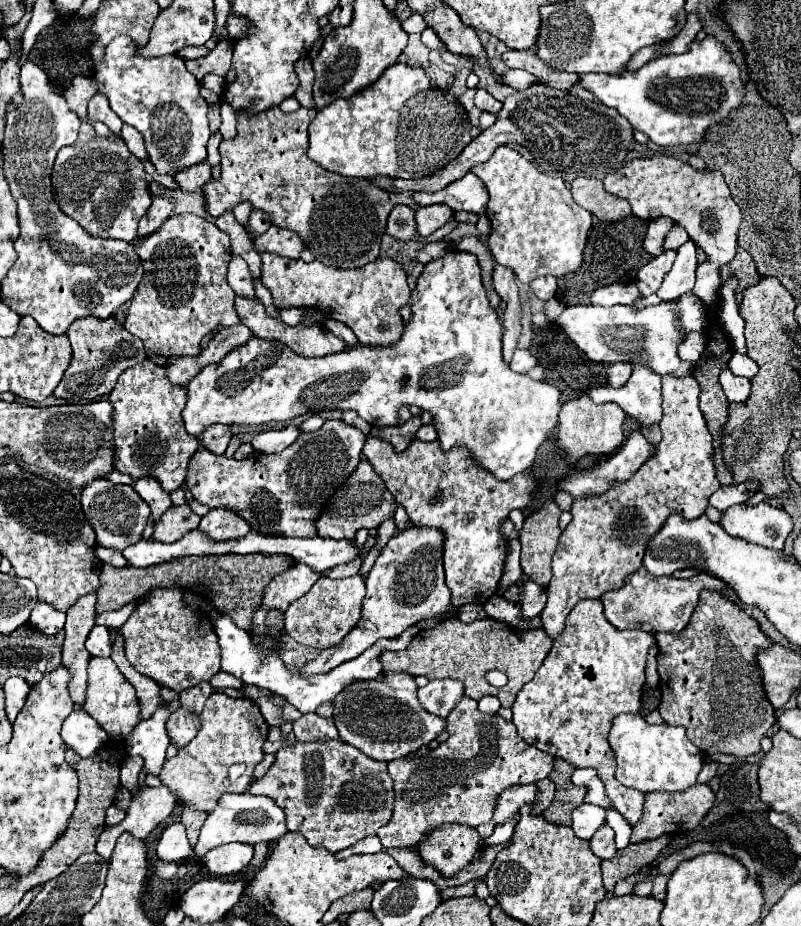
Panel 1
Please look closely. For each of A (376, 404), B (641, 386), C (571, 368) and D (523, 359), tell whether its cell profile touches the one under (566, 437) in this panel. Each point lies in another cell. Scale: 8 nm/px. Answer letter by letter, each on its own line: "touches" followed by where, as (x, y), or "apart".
A: touches (557, 417)
B: touches (608, 402)
C: touches (575, 398)
D: apart

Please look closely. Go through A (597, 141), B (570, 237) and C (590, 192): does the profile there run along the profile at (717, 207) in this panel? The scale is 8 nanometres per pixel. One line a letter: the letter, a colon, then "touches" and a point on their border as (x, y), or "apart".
A: touches (614, 170)
B: apart
C: touches (618, 196)

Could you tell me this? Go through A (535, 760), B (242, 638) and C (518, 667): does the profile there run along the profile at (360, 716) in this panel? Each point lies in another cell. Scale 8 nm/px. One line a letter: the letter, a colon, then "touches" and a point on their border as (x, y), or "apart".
A: touches (401, 757)
B: touches (354, 681)
C: touches (401, 671)

